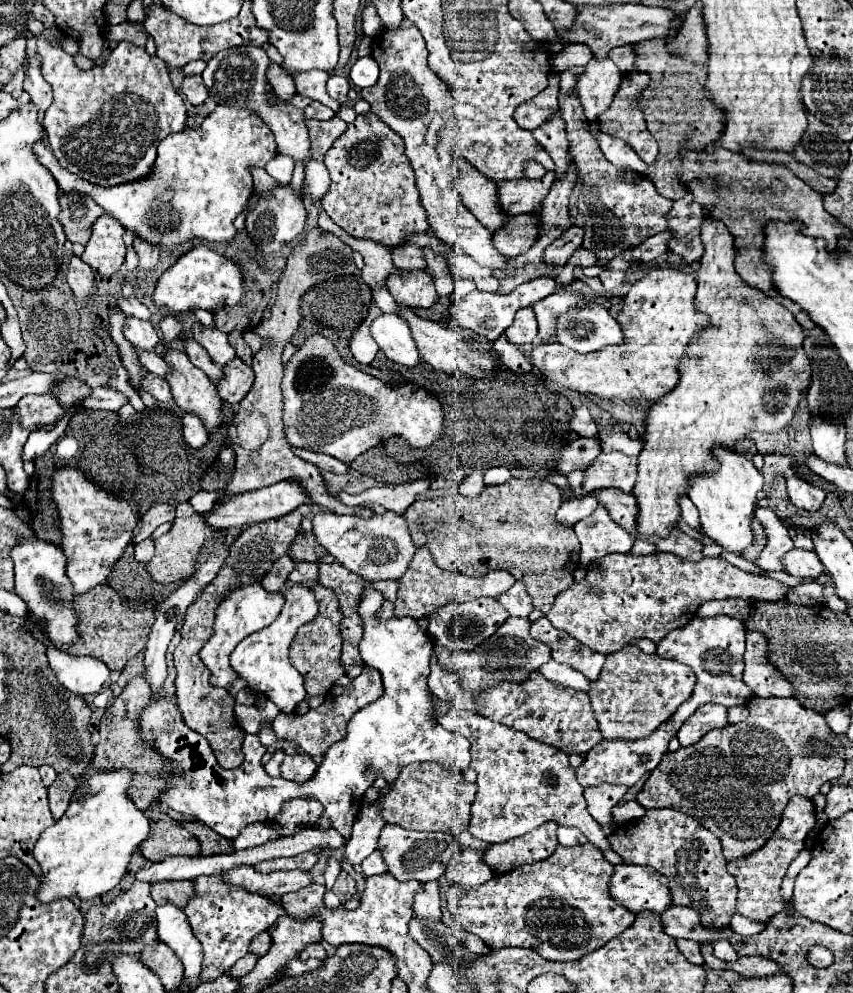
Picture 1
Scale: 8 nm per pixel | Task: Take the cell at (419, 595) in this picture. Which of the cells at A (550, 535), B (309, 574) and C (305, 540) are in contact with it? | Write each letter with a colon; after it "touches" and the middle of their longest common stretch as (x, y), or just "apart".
A: touches (462, 572)
B: apart
C: apart

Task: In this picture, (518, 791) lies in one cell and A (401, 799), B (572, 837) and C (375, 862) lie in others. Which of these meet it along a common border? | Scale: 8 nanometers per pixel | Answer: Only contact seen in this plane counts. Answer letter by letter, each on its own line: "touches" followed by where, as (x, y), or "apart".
A: touches (470, 806)
B: touches (576, 828)
C: apart

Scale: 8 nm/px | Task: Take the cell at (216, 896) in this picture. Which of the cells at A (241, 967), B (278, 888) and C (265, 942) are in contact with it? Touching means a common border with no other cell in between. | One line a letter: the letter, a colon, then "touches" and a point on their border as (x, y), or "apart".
A: touches (236, 962)
B: touches (244, 889)
C: touches (255, 936)

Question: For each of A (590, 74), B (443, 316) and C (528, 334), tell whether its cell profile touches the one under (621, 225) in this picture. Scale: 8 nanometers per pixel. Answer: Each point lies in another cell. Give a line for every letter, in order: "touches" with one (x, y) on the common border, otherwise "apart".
A: touches (580, 97)
B: apart
C: apart

